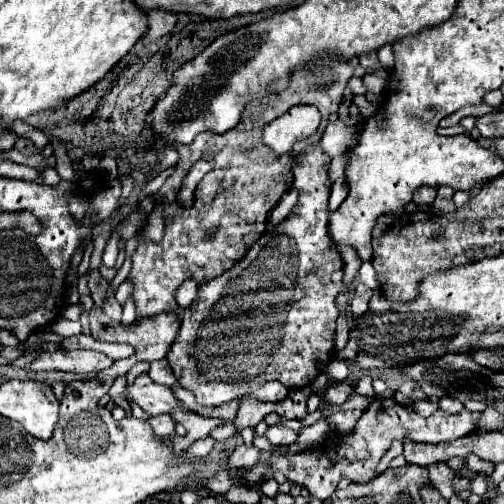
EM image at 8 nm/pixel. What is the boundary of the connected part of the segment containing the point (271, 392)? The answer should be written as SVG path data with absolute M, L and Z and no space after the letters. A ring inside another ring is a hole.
M266 382L266 384L260 386L258 392L256 392L256 398L258 398L260 402L272 402L272 404L282 402L286 396L288 396L288 388L282 386L280 382Z

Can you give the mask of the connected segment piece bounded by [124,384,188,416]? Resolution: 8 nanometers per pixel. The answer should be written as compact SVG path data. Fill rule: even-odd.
M148 384L144 388L138 388L138 386L130 386L124 390L124 396L126 398L132 398L142 410L146 410L150 416L156 416L156 414L168 414L172 412L174 408L184 408L188 410L188 406L178 400L172 390L168 386L162 386L162 384Z

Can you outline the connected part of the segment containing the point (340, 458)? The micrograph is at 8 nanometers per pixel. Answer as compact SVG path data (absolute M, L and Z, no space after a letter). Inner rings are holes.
M376 398L368 410L364 410L362 418L358 420L356 428L352 434L340 438L338 442L338 450L330 448L330 450L322 450L318 454L294 454L294 456L282 456L282 454L270 454L270 452L260 452L262 460L270 462L274 470L282 472L290 482L306 486L310 490L312 496L326 500L334 494L336 484L342 478L350 478L356 484L366 484L370 482L374 476L378 476L378 464L382 460L382 456L386 454L386 450L390 448L392 440L402 440L402 438L410 438L416 442L428 442L428 444L440 444L440 442L452 442L456 438L464 438L468 436L472 430L476 430L476 424L480 420L480 412L468 412L466 408L458 414L448 414L442 410L436 410L432 416L424 418L418 412L414 412L412 408L404 408L402 404L398 404L396 400L380 400Z

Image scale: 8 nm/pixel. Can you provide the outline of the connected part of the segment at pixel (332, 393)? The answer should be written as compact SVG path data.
M342 382L342 384L332 386L332 388L328 390L328 394L324 396L324 400L328 400L328 402L334 404L334 406L342 406L342 404L350 398L350 394L354 394L354 388L352 388L350 384Z

